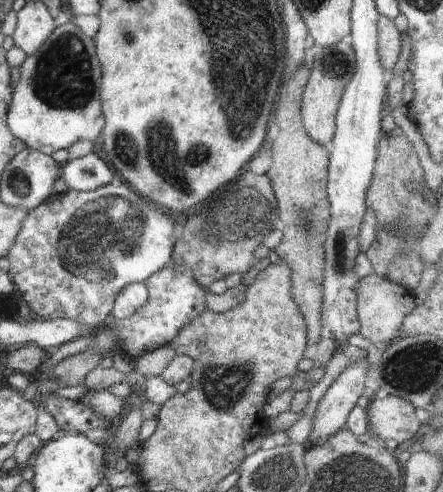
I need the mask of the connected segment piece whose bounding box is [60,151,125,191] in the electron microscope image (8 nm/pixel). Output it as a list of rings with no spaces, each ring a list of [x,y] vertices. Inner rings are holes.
[[[94,151],[84,158],[69,160],[60,166],[60,171],[68,188],[75,191],[89,191],[108,183],[125,184],[124,179],[116,176]]]

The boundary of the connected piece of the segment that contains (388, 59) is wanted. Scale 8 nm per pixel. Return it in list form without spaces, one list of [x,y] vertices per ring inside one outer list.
[[[379,16],[377,20],[377,45],[383,67],[393,70],[402,48],[402,34],[397,30],[393,19]]]

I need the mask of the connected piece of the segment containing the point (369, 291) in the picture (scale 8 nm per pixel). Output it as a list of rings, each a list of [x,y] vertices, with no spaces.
[[[371,274],[358,281],[357,311],[361,326],[359,333],[371,343],[384,347],[390,344],[392,339],[402,338],[403,320],[415,307],[412,290],[396,284],[386,276]]]

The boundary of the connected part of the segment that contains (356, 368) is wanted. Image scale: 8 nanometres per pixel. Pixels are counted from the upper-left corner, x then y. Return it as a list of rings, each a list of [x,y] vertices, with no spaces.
[[[367,358],[351,364],[328,387],[317,404],[310,434],[307,442],[303,442],[304,447],[321,445],[333,434],[346,428],[348,415],[366,387],[364,382],[366,382],[368,365]]]

